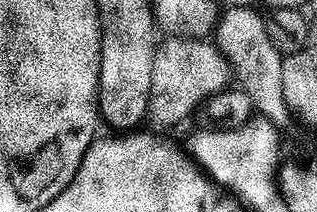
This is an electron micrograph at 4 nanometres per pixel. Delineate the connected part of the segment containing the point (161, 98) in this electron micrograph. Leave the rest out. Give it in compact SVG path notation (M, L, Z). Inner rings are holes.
M164 37L155 48L146 117L150 120L152 118L159 126L175 126L182 118L190 116L195 105L198 107L202 100L224 89L228 85L227 78L229 82L228 64L210 41Z

